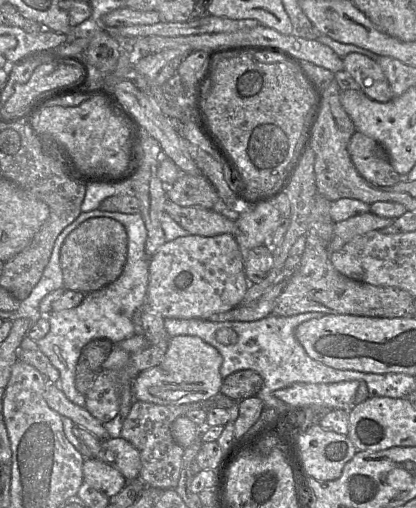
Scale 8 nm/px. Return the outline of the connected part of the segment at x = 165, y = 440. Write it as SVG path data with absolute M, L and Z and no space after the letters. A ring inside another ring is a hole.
M218 393L217 395L213 396L213 397L210 398L210 399L203 400L203 401L198 401L198 402L194 402L194 403L189 403L189 404L183 404L183 405L179 405L179 406L164 406L164 405L158 405L158 404L154 404L154 403L150 403L150 402L135 401L135 402L133 403L132 407L131 407L131 410L130 410L128 416L126 417L126 419L125 419L124 422L123 422L123 426L122 426L122 430L121 430L121 438L123 438L123 439L125 439L126 441L128 441L129 443L131 443L131 444L139 451L140 461L141 461L141 469L140 469L140 473L139 473L139 478L140 478L140 480L146 485L146 487L154 487L154 488L158 488L158 489L162 489L162 490L167 490L167 489L174 489L174 490L175 490L175 488L176 488L176 486L177 486L177 484L178 484L178 481L179 481L179 477L180 477L181 464L182 464L182 458L183 458L183 454L184 454L184 449L175 442L175 440L173 439L173 437L172 437L172 435L171 435L171 425L172 425L172 423L173 423L178 417L184 416L184 415L185 415L187 412L189 412L189 411L193 411L193 410L204 410L204 411L207 412L207 411L210 411L210 410L216 409L216 408L222 408L222 409L228 410L229 408L231 408L231 407L234 406L235 404L238 405L238 403L239 403L240 401L242 401L242 400L244 400L244 399L241 399L241 400L239 400L239 401L235 401L234 399L231 399L231 398L227 397L227 396L225 396L225 395L222 394L222 393Z

